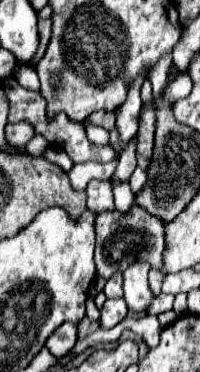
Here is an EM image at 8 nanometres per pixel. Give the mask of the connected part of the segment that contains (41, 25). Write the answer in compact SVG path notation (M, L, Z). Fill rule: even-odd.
M47 18L47 20L38 21L38 32L40 36L40 42L37 52L33 57L34 64L37 64L44 56L47 50L47 44L49 44L49 40L51 40L51 20L49 20L49 18Z

